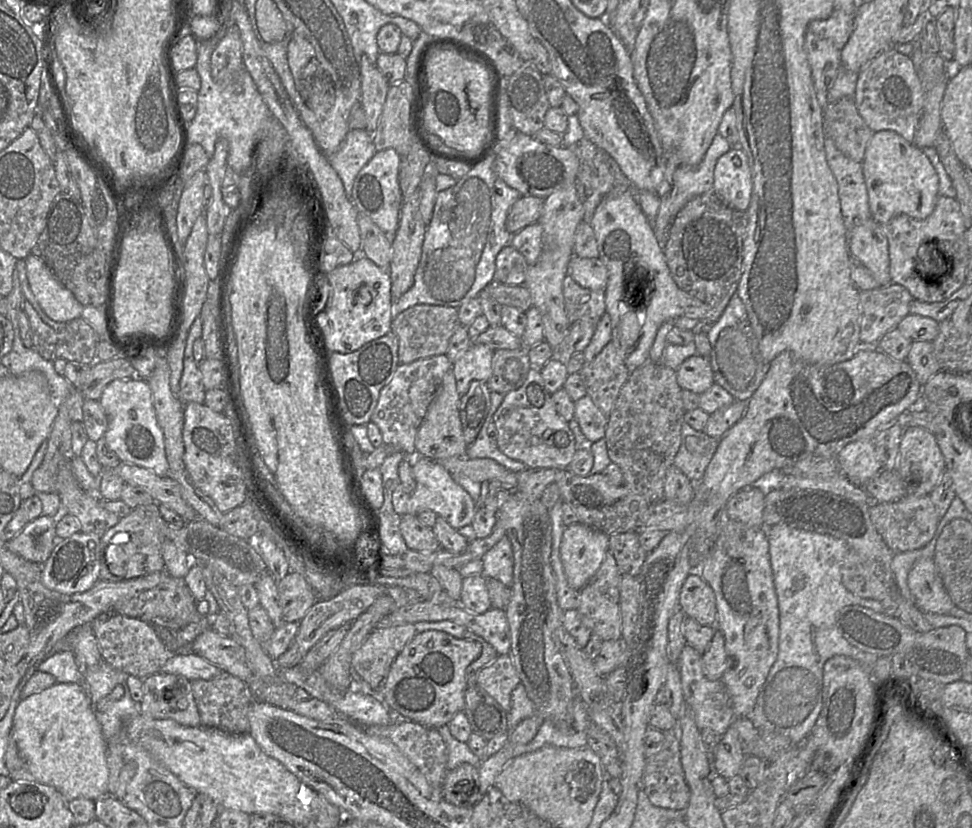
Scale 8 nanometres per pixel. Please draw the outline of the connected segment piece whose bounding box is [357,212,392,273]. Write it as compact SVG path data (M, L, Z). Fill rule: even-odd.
M358 212L361 249L364 255L382 270L387 270L392 260L392 243L384 232L364 213Z

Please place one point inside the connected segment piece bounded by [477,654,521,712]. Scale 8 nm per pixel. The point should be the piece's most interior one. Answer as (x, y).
(499, 678)

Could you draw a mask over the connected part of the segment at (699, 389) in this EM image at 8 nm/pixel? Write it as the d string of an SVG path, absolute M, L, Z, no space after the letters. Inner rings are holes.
M700 355L687 358L675 371L680 387L697 394L704 393L715 383L709 358Z

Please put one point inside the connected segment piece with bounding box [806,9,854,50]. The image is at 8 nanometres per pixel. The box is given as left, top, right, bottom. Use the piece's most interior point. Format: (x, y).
(837, 28)

